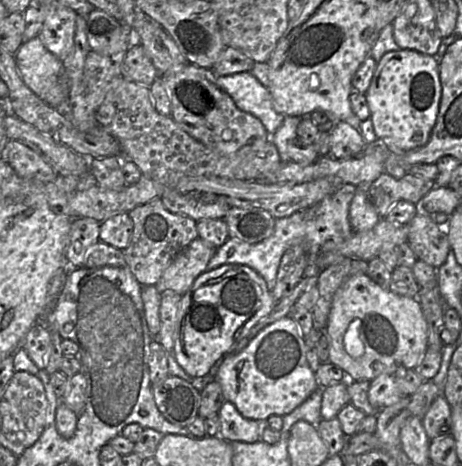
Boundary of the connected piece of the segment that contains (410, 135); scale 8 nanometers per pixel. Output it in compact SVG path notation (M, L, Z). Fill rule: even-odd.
M409 49L385 53L365 93L376 136L397 154L424 146L437 120L441 91L436 57Z

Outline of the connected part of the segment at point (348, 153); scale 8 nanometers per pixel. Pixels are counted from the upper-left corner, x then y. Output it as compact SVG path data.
M338 121L330 135L330 154L336 159L347 159L361 154L367 147L360 133L345 121Z

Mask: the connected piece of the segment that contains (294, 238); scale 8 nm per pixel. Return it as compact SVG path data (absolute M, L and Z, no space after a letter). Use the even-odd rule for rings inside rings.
M344 183L335 193L325 197L316 205L297 211L284 218L275 218L273 234L261 242L247 243L237 238L228 237L225 243L216 249L206 270L211 270L226 263L248 265L263 277L268 289L272 291L276 286L276 276L284 252L289 247L300 244L305 248L308 260L303 277L316 278L321 271L316 264L316 259L322 246L327 241L342 243L353 233L349 222L349 207L360 187L366 188L366 186Z

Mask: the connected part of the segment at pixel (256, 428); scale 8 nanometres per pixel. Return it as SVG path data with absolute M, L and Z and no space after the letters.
M224 402L218 411L220 419L220 437L228 442L241 441L255 443L260 440L266 421L256 421L243 417L235 405Z

